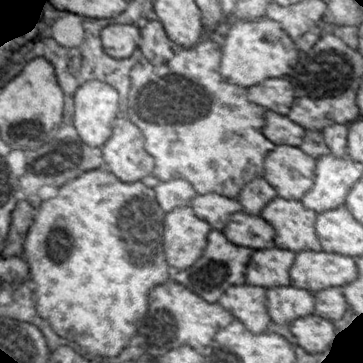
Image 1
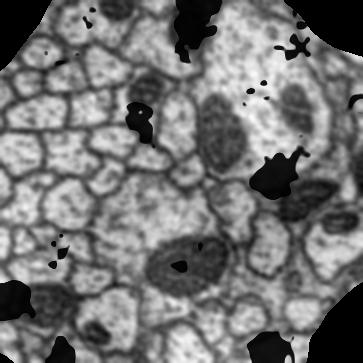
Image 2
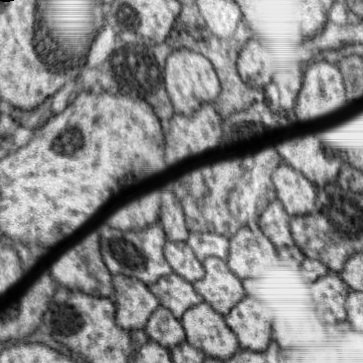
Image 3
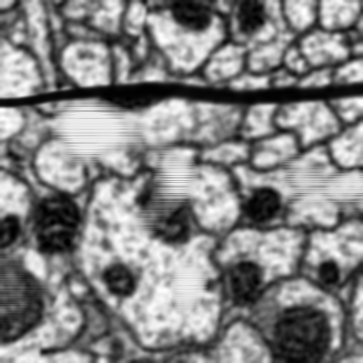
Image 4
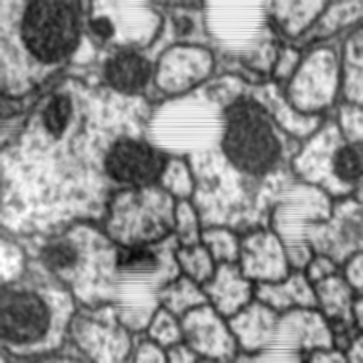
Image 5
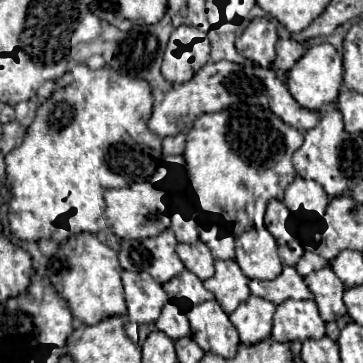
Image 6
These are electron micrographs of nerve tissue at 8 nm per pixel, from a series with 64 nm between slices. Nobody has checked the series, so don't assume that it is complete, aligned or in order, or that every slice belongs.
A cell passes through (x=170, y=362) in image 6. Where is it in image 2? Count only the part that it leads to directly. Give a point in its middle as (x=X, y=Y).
(x=40, y=53)

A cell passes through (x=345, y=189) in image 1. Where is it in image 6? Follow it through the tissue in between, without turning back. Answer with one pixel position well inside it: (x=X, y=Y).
(x=290, y=286)

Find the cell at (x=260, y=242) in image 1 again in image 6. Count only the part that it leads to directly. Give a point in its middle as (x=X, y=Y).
(x=198, y=259)

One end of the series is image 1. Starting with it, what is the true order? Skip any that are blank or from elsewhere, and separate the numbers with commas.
1, 2, 3, 4, 5, 6

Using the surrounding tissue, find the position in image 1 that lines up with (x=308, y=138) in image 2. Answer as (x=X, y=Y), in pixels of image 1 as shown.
(x=57, y=215)

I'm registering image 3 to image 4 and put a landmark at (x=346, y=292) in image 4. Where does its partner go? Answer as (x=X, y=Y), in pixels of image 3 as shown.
(x=47, y=338)

